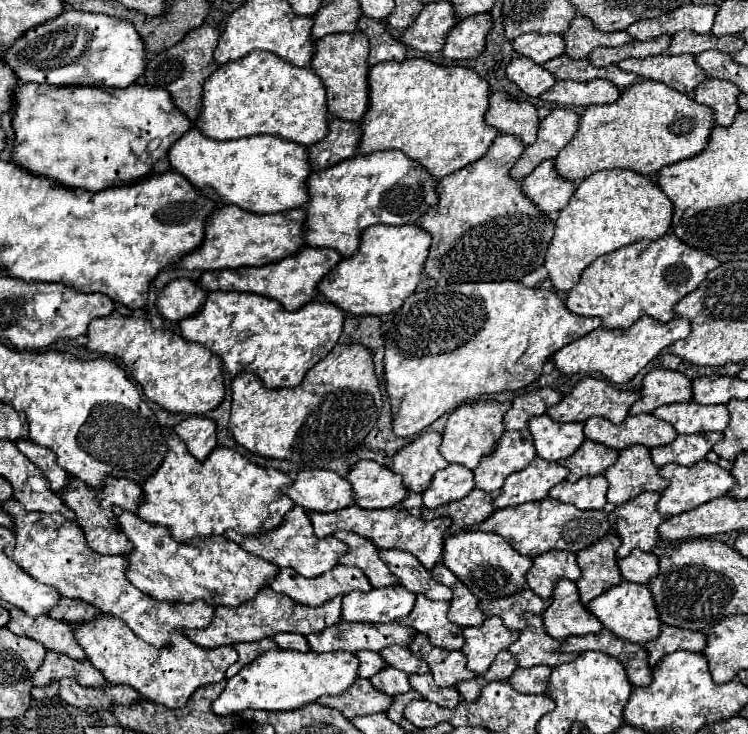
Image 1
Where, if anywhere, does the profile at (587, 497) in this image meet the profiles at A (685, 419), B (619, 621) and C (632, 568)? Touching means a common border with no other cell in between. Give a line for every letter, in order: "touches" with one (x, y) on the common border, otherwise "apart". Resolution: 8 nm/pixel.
A: apart
B: apart
C: apart

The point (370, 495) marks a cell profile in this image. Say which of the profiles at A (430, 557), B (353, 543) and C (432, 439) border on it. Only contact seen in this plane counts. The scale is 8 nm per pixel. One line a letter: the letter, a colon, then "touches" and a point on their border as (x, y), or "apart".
A: touches (375, 508)
B: apart
C: touches (401, 477)

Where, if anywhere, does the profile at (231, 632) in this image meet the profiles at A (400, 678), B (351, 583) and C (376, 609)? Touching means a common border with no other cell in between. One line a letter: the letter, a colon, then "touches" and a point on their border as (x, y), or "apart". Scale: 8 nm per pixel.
A: apart
B: touches (298, 601)
C: touches (340, 607)

